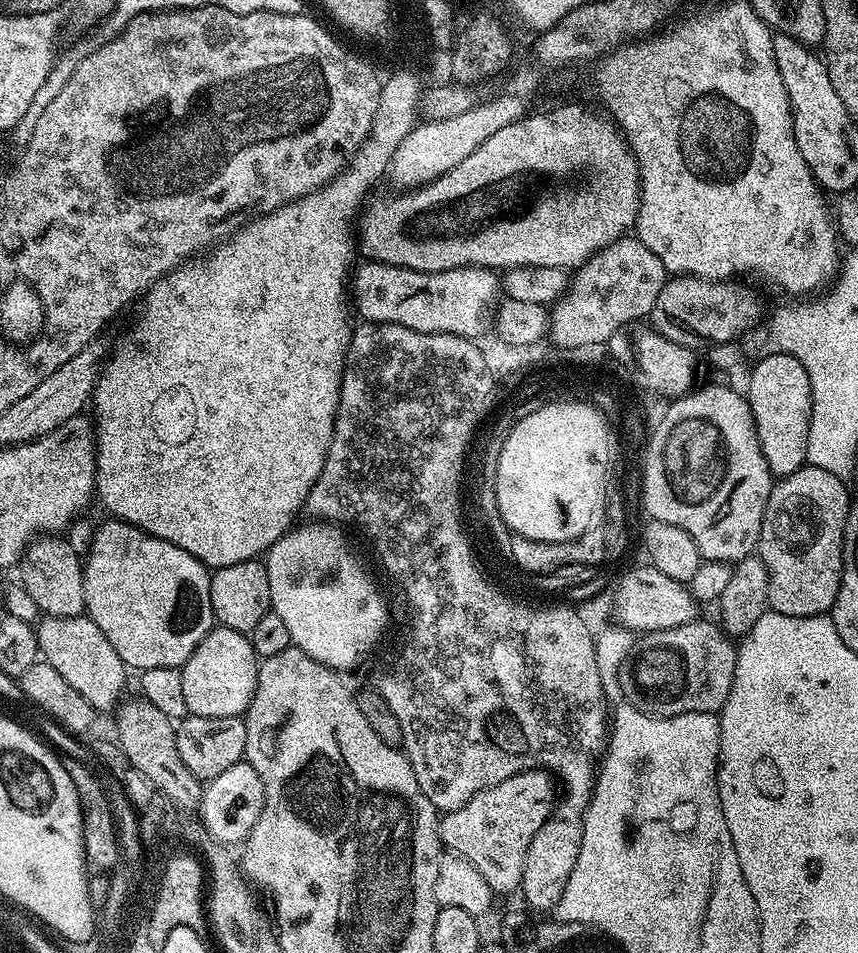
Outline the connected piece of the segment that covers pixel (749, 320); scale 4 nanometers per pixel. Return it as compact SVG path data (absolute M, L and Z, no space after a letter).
M673 275L664 281L660 304L674 316L690 320L696 330L714 338L730 338L728 328L740 328L745 334L752 332L752 327L760 320L764 308L760 305L760 296L744 284L732 280L703 280L700 276Z

